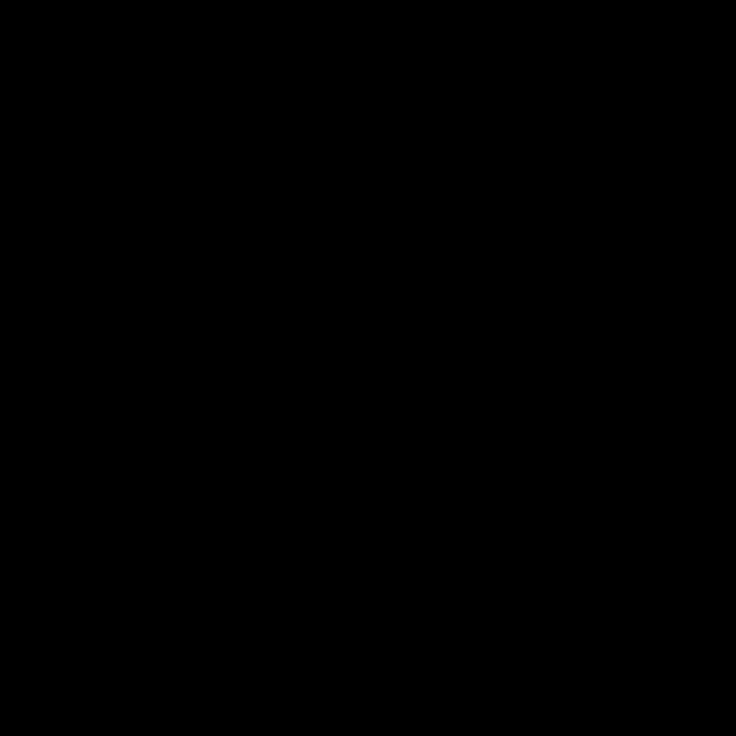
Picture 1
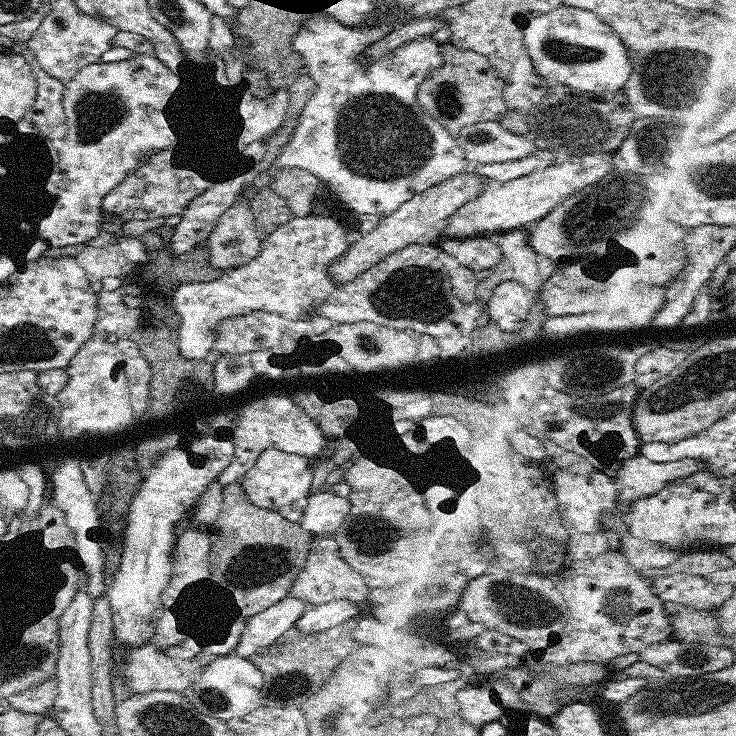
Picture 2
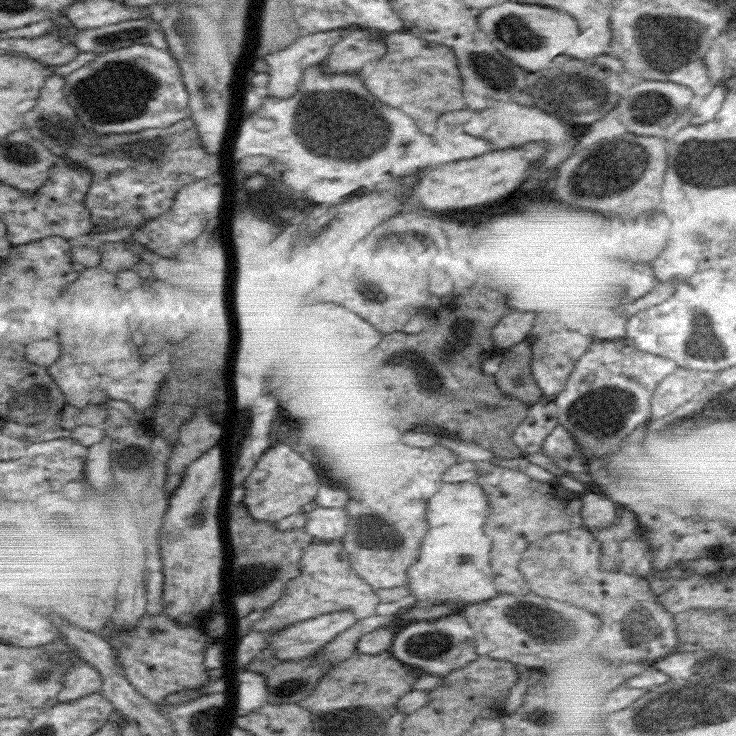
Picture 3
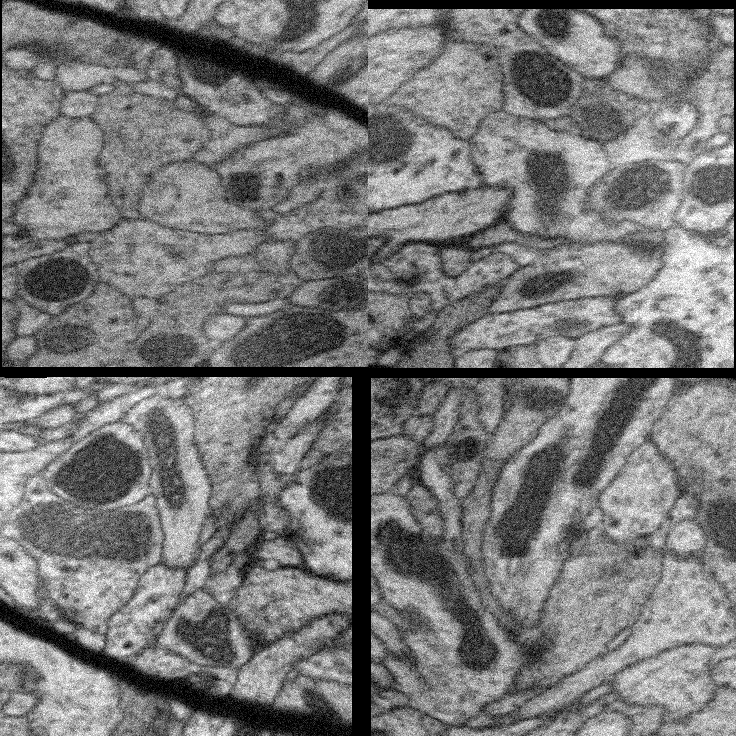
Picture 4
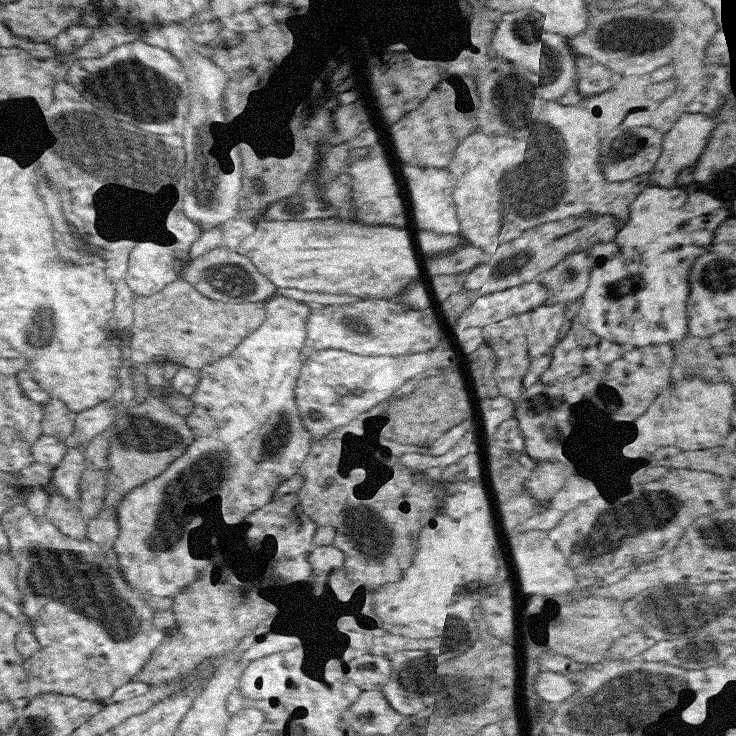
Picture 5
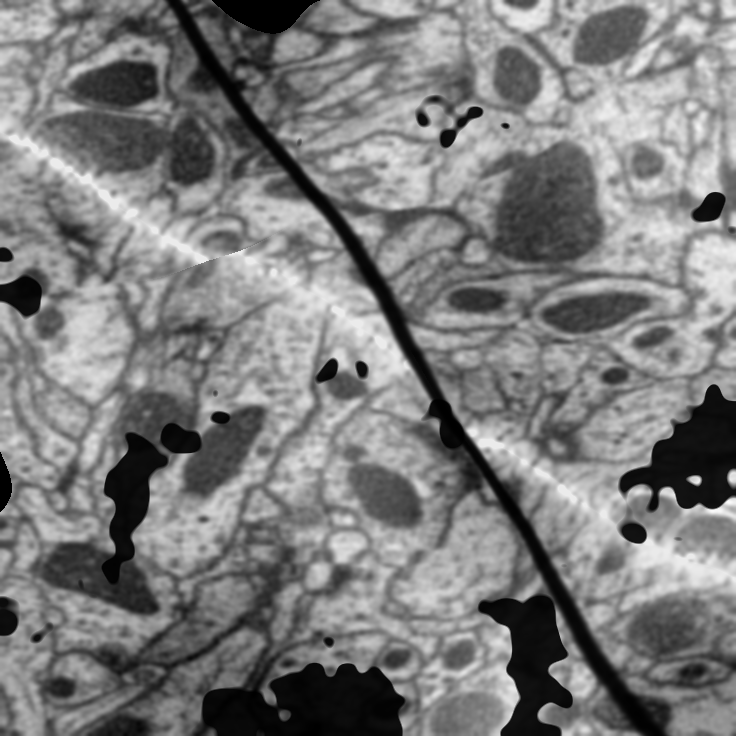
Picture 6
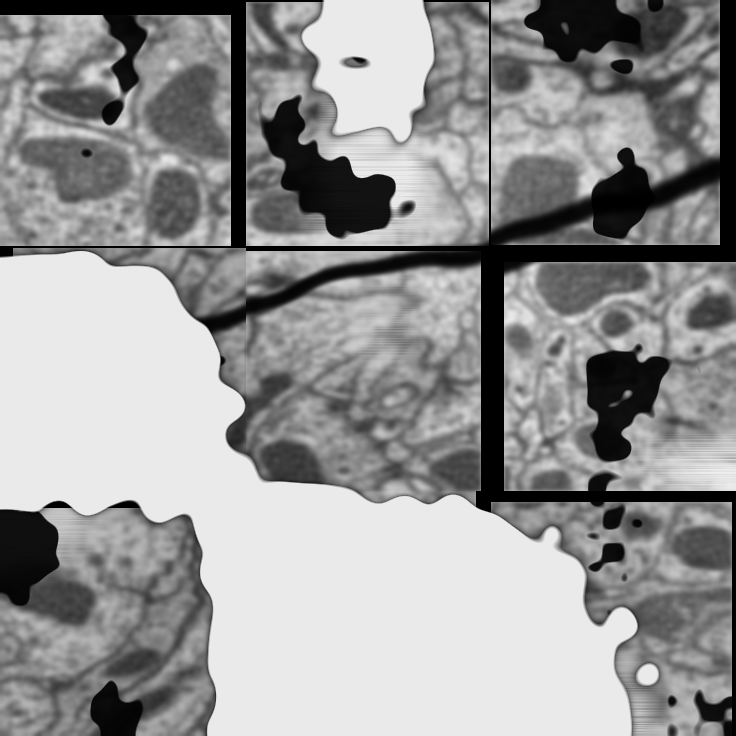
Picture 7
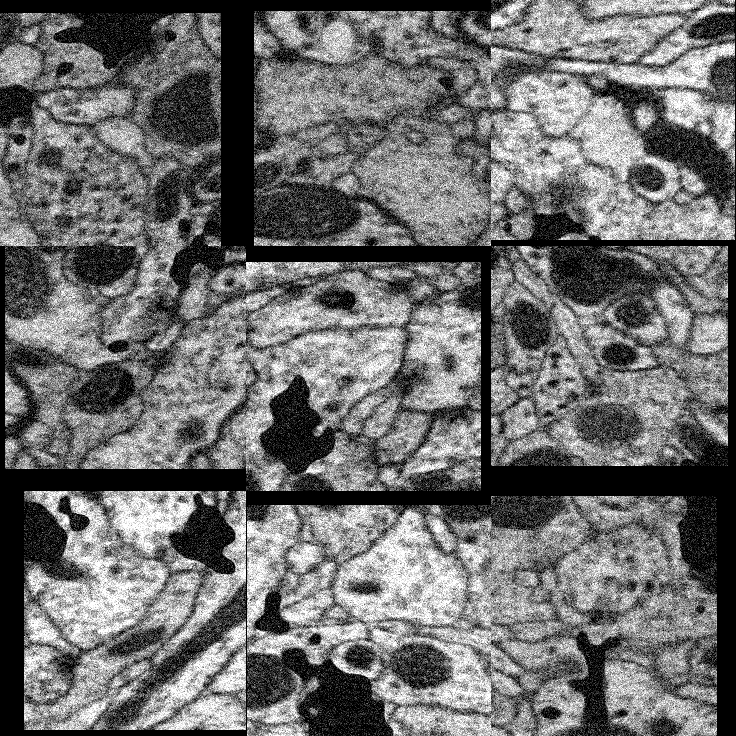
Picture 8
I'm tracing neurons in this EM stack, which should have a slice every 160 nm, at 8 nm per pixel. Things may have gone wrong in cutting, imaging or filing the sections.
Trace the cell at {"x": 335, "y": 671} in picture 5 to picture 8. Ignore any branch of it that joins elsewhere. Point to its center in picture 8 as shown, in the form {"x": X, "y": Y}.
{"x": 261, "y": 683}

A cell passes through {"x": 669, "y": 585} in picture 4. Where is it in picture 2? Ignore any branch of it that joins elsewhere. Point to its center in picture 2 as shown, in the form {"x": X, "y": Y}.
{"x": 325, "y": 578}

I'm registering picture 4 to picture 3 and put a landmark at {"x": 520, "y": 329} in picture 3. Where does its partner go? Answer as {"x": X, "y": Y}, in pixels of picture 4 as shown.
{"x": 495, "y": 358}

